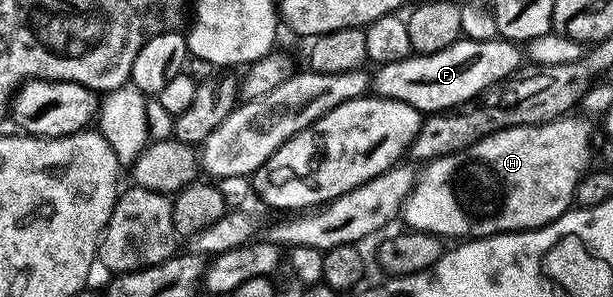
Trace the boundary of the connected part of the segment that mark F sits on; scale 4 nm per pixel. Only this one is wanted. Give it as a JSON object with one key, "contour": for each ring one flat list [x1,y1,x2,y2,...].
{"contour":[[461,37,454,45,442,49,442,53,430,53,429,55,413,54,402,61,386,63,375,68,370,83,375,94,382,99,402,101,406,105,414,105,421,113,433,111,448,111,466,100,474,98,480,91,486,90,490,85,501,83,504,79,513,78,521,70,522,51,517,44,499,37,490,41,474,41]]}

